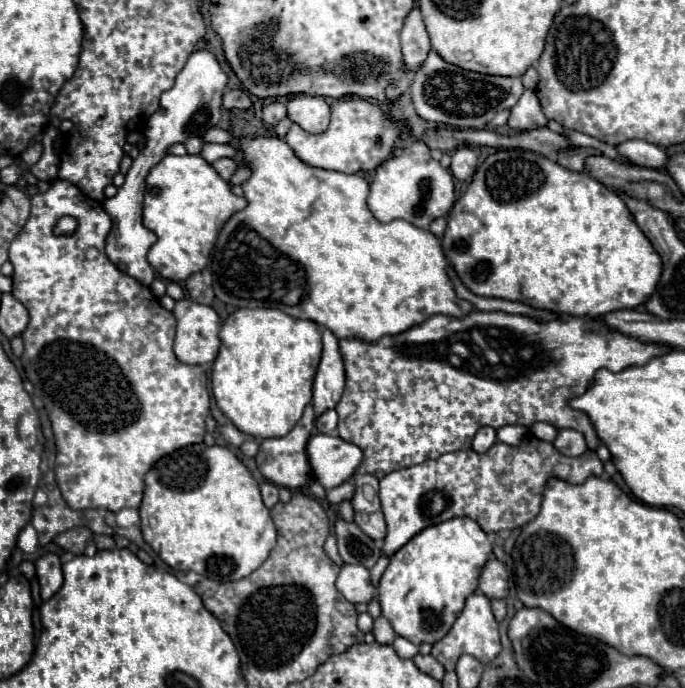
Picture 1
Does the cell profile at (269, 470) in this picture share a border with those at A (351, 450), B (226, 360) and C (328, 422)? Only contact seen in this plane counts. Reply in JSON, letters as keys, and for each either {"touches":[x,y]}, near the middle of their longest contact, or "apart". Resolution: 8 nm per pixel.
{"A":{"touches":[307,455]},"B":{"touches":[290,429]},"C":{"touches":[313,423]}}

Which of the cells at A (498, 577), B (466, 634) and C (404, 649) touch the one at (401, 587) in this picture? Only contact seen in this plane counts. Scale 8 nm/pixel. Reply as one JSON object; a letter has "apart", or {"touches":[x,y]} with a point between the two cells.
{"A":{"touches":[481,572]},"B":{"touches":[456,617]},"C":{"touches":[407,639]}}

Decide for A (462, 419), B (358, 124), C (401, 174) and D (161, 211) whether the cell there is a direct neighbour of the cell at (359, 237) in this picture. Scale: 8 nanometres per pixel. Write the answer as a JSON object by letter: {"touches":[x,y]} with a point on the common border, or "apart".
{"A":{"touches":[408,329]},"B":{"touches":[316,166]},"C":{"touches":[391,220]},"D":{"touches":[224,225]}}

